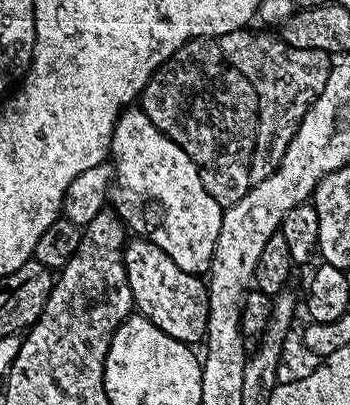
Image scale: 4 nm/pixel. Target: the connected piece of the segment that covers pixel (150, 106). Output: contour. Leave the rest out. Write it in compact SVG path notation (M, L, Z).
M194 38L192 42L187 42L181 48L177 48L177 52L173 52L171 59L165 64L161 64L161 68L157 68L157 72L153 72L149 84L145 84L141 95L141 109L147 113L149 120L153 120L153 124L157 129L166 138L177 143L189 156L189 160L193 160L193 164L199 167L201 184L205 184L205 192L209 192L209 196L213 196L213 200L217 200L219 206L226 208L237 204L237 200L241 200L241 196L245 196L245 192L251 190L252 182L249 176L250 158L253 156L255 133L258 128L259 101L257 100L257 92L253 88L253 84L249 84L249 80L245 75L237 72L237 68L229 65L227 59L223 57L218 41L210 38Z

